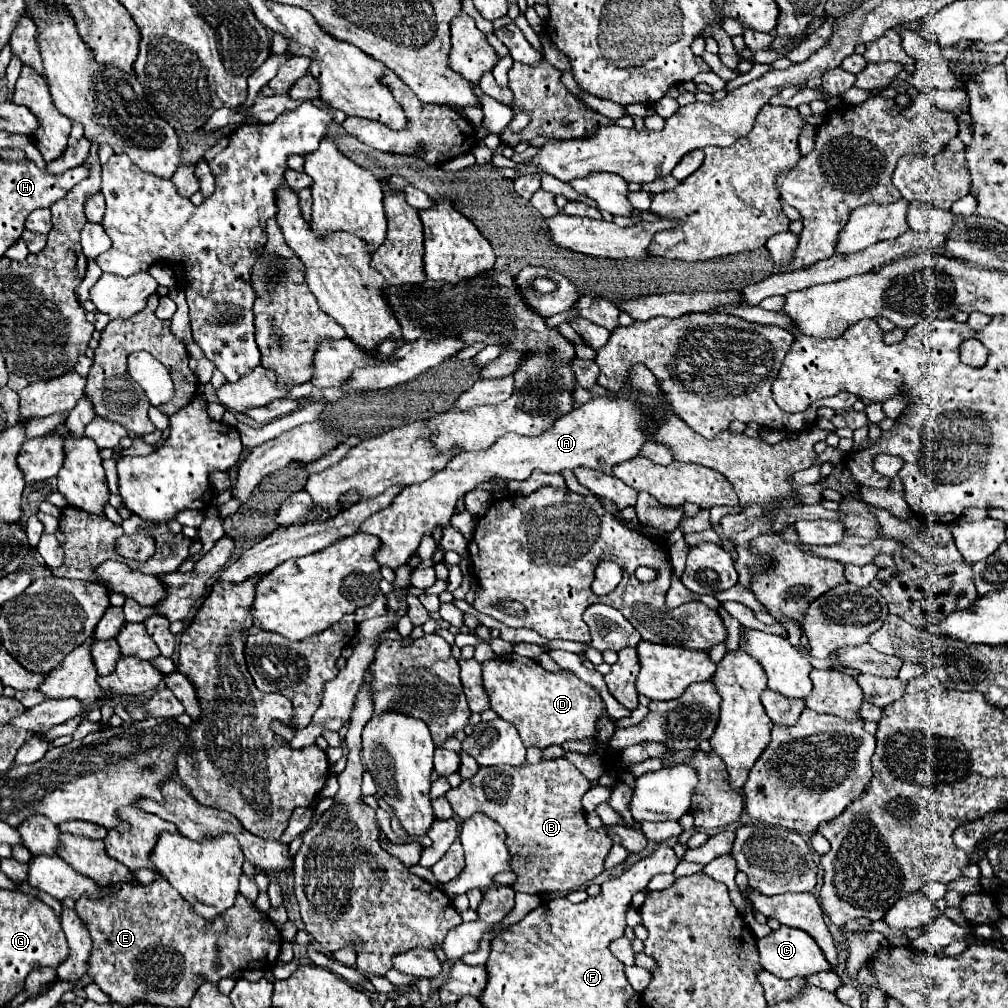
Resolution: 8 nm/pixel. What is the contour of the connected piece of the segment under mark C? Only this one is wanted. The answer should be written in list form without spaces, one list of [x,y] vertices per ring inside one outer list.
[[[780,925],[780,929],[776,929],[770,935],[758,939],[756,949],[758,949],[758,955],[760,955],[760,967],[770,971],[772,975],[776,975],[780,979],[806,977],[806,975],[820,973],[820,971],[830,971],[828,961],[824,959],[824,953],[816,945],[816,941],[800,929],[790,929],[790,927]]]

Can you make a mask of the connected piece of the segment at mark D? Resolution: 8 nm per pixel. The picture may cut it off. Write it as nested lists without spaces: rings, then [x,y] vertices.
[[[516,653],[482,663],[482,687],[488,693],[490,709],[518,729],[524,747],[546,749],[566,741],[590,739],[596,735],[600,717],[610,717],[600,693],[592,685],[566,669],[550,673],[538,661]]]

